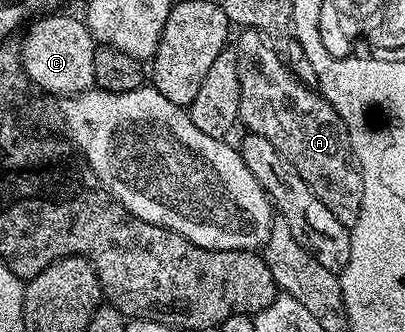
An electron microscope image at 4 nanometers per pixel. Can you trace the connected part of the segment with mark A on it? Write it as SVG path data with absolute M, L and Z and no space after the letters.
M243 29L240 37L233 41L233 48L237 55L237 79L241 83L241 103L239 104L239 121L247 124L246 128L257 135L265 135L265 139L269 139L269 143L273 143L273 147L277 147L277 151L284 157L286 161L293 167L293 171L297 171L297 175L301 175L301 179L305 179L305 183L310 187L320 205L329 207L329 211L333 211L333 215L337 215L337 219L343 225L348 227L357 224L361 215L361 199L363 198L363 174L353 164L352 158L349 156L349 142L347 140L347 128L345 123L337 115L337 111L327 102L323 94L314 88L306 89L293 74L287 70L287 65L266 45L264 34L258 33L255 29Z

